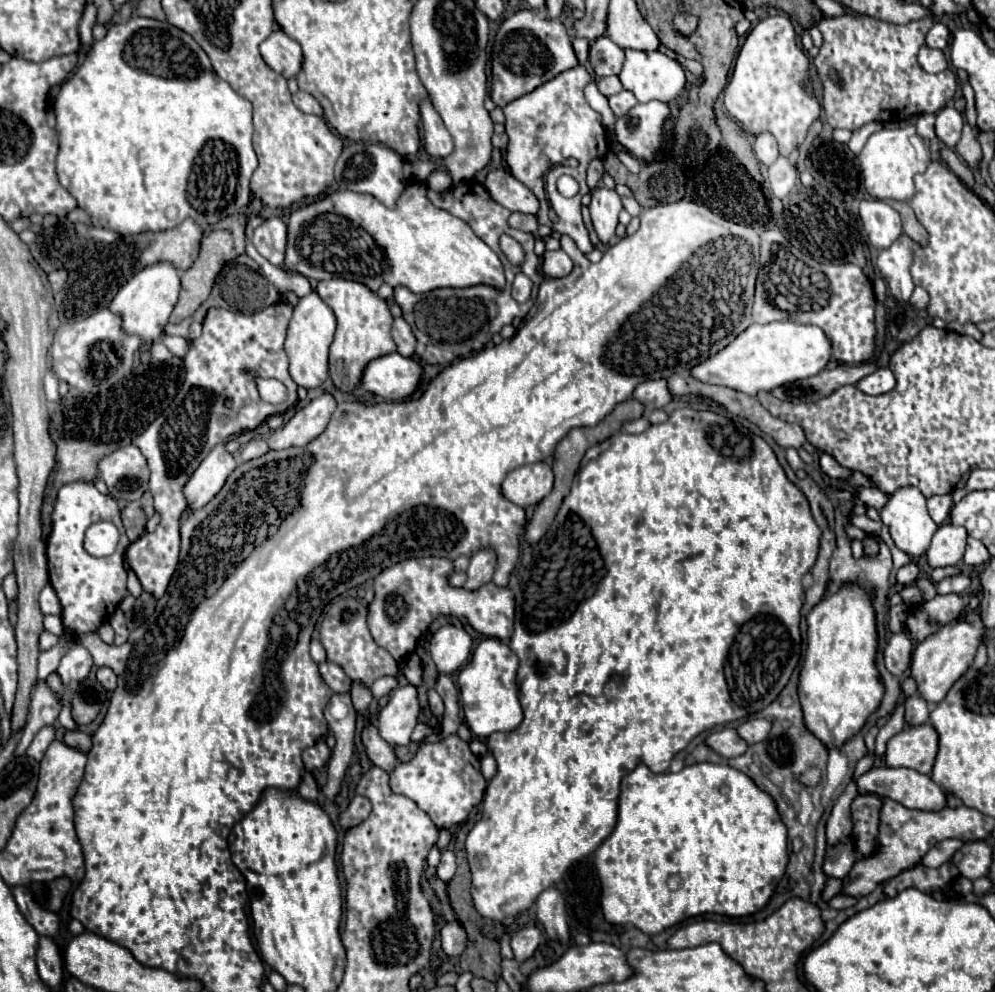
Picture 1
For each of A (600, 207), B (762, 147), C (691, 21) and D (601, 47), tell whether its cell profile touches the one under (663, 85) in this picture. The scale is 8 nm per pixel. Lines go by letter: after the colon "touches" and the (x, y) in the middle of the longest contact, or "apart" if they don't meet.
A: apart
B: apart
C: apart
D: touches (624, 61)

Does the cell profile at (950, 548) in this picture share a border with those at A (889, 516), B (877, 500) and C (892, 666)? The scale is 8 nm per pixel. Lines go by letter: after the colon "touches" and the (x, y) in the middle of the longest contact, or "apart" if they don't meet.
A: touches (931, 540)
B: apart
C: apart

